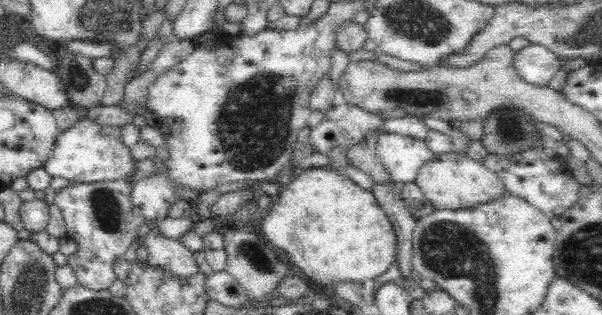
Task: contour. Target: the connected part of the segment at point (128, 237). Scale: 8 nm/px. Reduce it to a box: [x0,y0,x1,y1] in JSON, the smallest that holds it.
[55,159,155,290]

